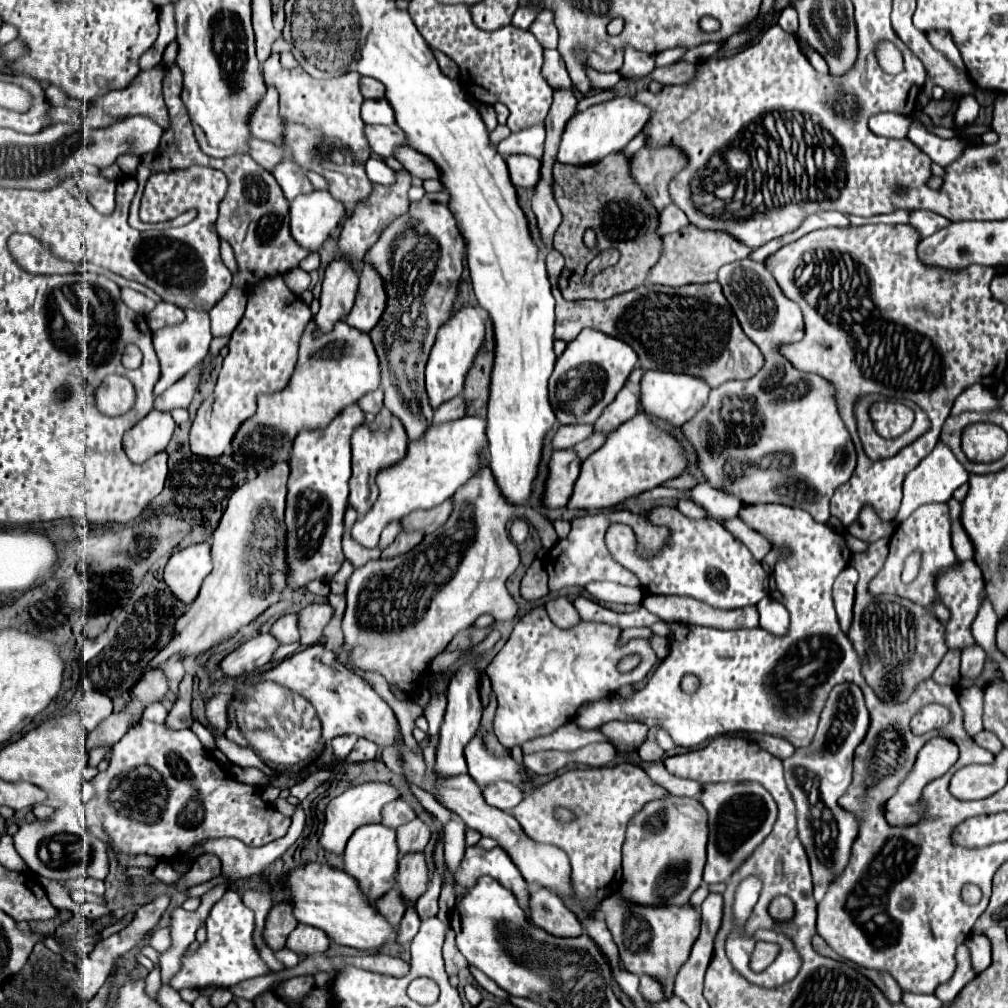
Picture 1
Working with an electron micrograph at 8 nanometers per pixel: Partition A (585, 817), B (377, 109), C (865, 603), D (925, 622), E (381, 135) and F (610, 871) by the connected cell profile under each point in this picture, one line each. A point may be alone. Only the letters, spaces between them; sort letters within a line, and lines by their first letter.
A F
B
C D
E

